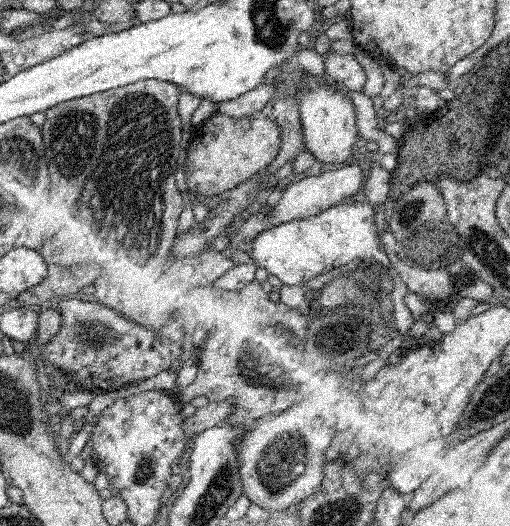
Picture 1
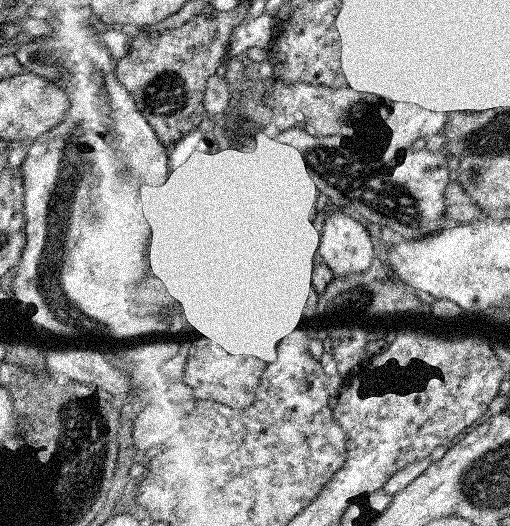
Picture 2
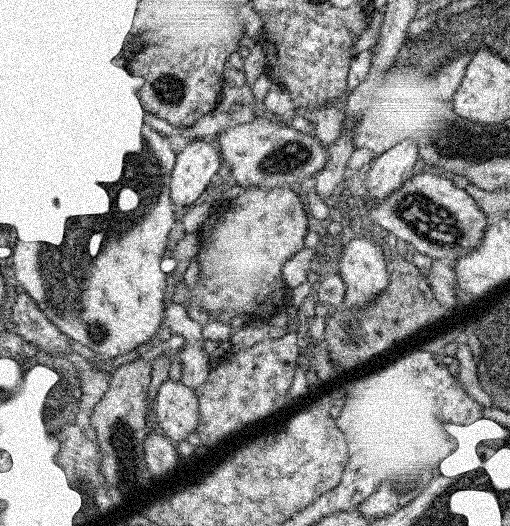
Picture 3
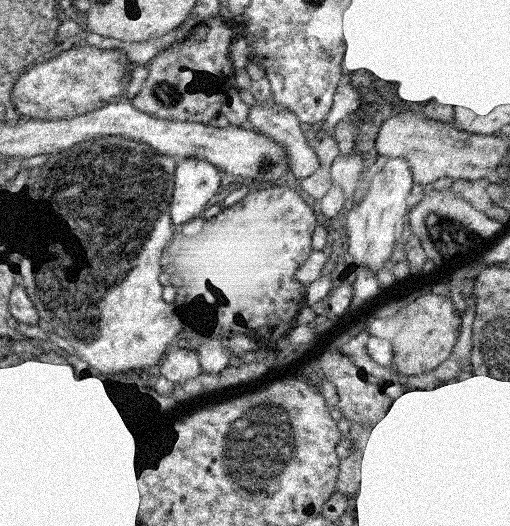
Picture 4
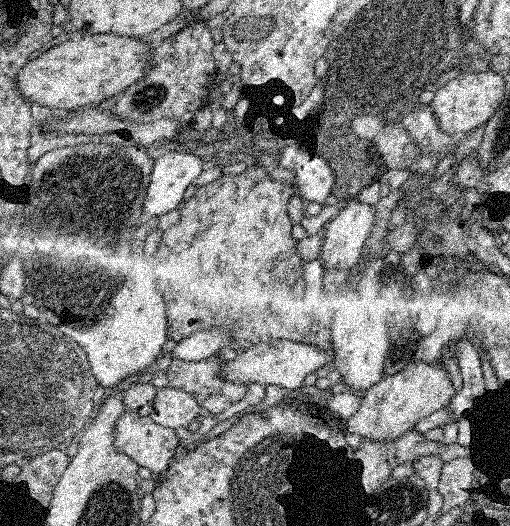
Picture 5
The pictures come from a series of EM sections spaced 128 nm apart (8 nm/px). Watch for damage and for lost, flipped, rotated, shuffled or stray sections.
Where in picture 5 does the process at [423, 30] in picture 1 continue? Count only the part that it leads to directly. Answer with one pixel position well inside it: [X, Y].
[467, 102]

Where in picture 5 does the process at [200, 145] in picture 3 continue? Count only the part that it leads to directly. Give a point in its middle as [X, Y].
[171, 173]

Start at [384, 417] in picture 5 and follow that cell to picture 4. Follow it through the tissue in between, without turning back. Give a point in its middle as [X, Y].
[431, 325]

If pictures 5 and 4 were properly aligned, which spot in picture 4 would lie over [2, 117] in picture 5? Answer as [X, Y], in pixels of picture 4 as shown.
[15, 126]

